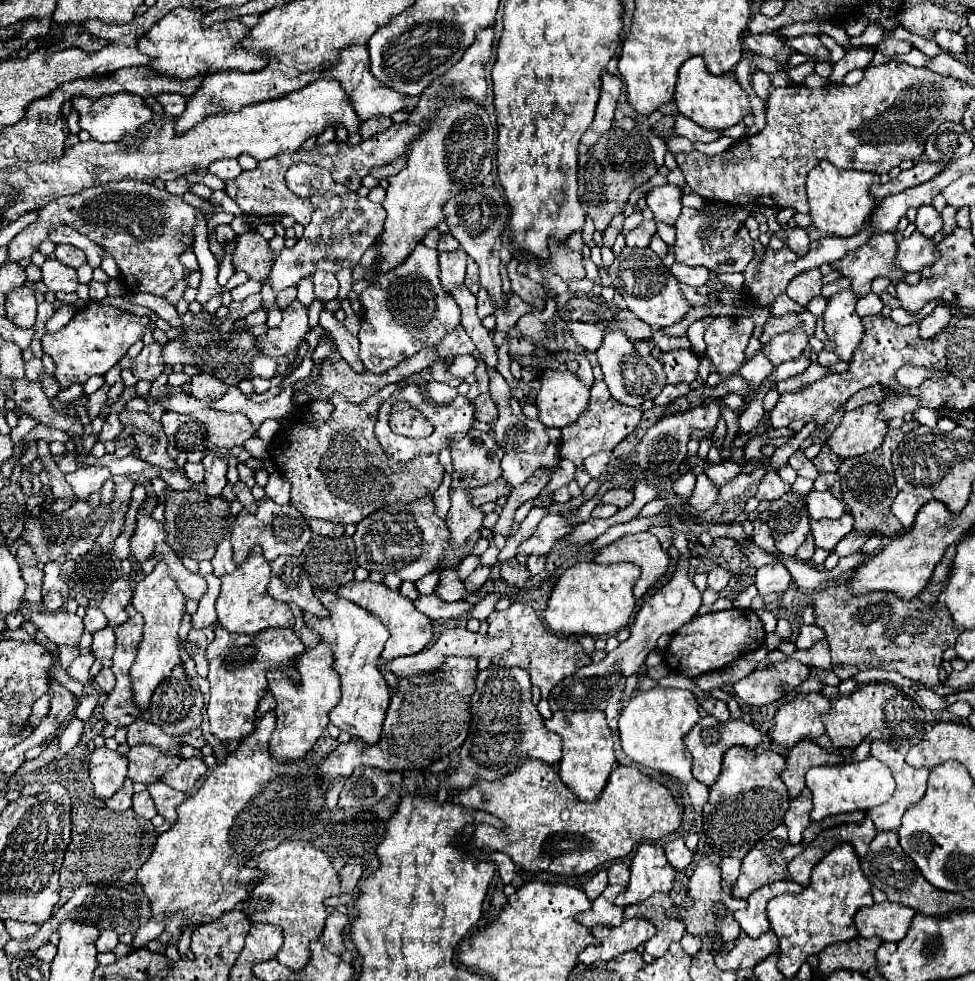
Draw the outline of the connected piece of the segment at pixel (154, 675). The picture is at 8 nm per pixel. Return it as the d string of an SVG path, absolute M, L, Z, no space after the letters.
M158 562L156 568L144 580L140 580L140 584L134 590L132 606L144 618L144 634L142 634L142 642L138 644L136 660L130 668L130 682L132 682L132 700L138 704L142 712L148 710L148 704L156 686L164 678L168 678L170 672L180 664L178 628L180 628L182 612L184 612L184 602L186 598L178 590L176 582L170 578L164 562Z

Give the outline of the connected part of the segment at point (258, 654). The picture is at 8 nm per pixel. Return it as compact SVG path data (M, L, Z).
M218 628L214 642L206 648L210 682L210 700L206 712L210 720L210 732L222 742L246 738L254 730L256 708L268 688L266 672L276 668L286 672L294 670L294 662L304 650L304 644L298 640L292 628L268 628L254 636L232 634L224 628Z

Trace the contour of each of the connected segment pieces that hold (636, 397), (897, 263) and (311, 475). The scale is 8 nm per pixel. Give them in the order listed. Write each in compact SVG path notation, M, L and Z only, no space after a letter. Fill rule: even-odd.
M614 330L604 336L602 346L596 350L596 358L600 362L604 382L608 384L610 394L626 406L640 406L646 400L654 400L668 384L662 364L652 356L638 354L632 342L626 338L626 334L622 334L620 330Z
M914 232L910 238L904 238L898 244L898 252L892 266L904 272L918 272L924 266L932 264L934 258L938 258L936 244L926 236Z
M384 386L362 404L350 404L342 394L332 394L334 410L330 420L320 428L308 426L304 420L286 424L282 436L270 444L270 456L292 484L292 506L304 518L330 520L342 526L358 524L368 514L398 502L412 504L432 498L442 484L444 468L436 454L416 458L414 462L390 462L374 438L374 422L378 406L404 386Z

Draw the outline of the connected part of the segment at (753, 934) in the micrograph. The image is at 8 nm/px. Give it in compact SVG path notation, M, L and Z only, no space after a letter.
M780 880L776 884L766 884L748 896L748 908L734 912L736 922L750 938L758 938L766 930L770 930L770 924L766 918L766 904L770 898L784 894L784 892L798 894L798 892L802 892L802 886L792 880Z

